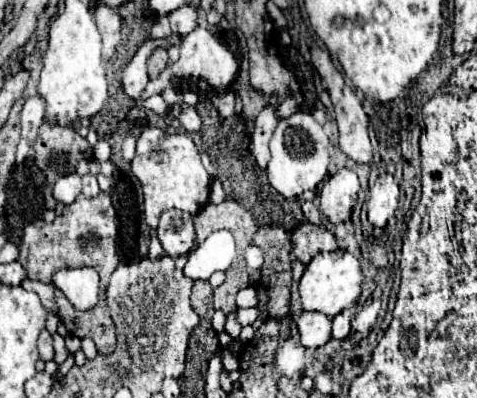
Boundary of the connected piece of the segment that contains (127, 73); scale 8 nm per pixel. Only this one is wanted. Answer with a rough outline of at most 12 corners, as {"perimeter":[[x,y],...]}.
{"perimeter":[[180,35],[144,41],[122,75],[128,97],[138,99],[150,81],[146,59],[152,49],[178,45]]}

